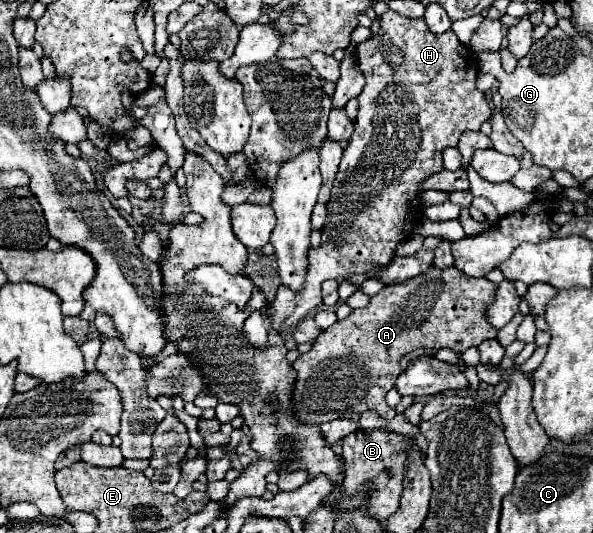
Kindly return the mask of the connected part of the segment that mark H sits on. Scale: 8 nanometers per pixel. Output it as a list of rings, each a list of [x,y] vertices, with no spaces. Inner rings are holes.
[[[403,17],[403,29],[401,33],[377,33],[373,35],[371,39],[363,41],[357,45],[357,61],[359,61],[359,69],[363,71],[365,75],[365,87],[361,91],[361,95],[357,97],[359,101],[359,113],[357,113],[357,119],[355,119],[355,129],[353,129],[353,135],[351,135],[351,141],[347,143],[345,151],[343,151],[343,159],[339,163],[339,173],[335,177],[335,183],[333,183],[333,189],[331,189],[331,199],[327,203],[327,225],[323,227],[323,243],[319,249],[313,249],[309,251],[309,275],[305,279],[305,287],[299,291],[299,293],[293,293],[289,291],[285,285],[279,287],[277,295],[273,301],[267,303],[265,311],[255,311],[243,325],[243,333],[245,333],[245,339],[249,341],[249,345],[253,349],[259,349],[259,351],[265,351],[267,349],[267,337],[269,337],[269,329],[275,329],[277,333],[281,333],[285,327],[295,327],[299,321],[305,319],[307,313],[315,311],[317,309],[317,285],[321,285],[321,281],[325,279],[345,279],[349,277],[351,273],[365,273],[373,263],[379,263],[379,265],[385,265],[389,263],[389,259],[393,259],[395,255],[395,249],[397,245],[407,239],[413,231],[413,227],[417,225],[417,219],[421,221],[421,183],[425,183],[425,179],[429,179],[431,175],[443,171],[443,159],[441,159],[441,151],[447,149],[447,147],[457,147],[459,143],[459,137],[461,133],[473,129],[473,131],[479,131],[479,125],[487,119],[491,119],[491,103],[485,101],[485,95],[481,91],[477,91],[475,87],[475,81],[477,81],[477,73],[479,73],[479,63],[477,63],[477,55],[473,51],[469,51],[467,45],[463,45],[457,35],[453,31],[445,31],[441,35],[437,33],[431,33],[425,25],[423,19],[407,19]]]

